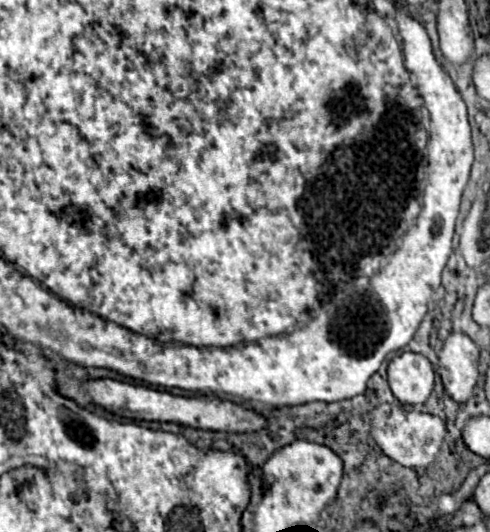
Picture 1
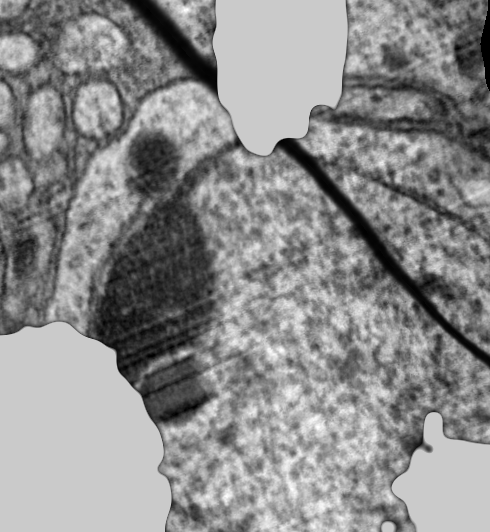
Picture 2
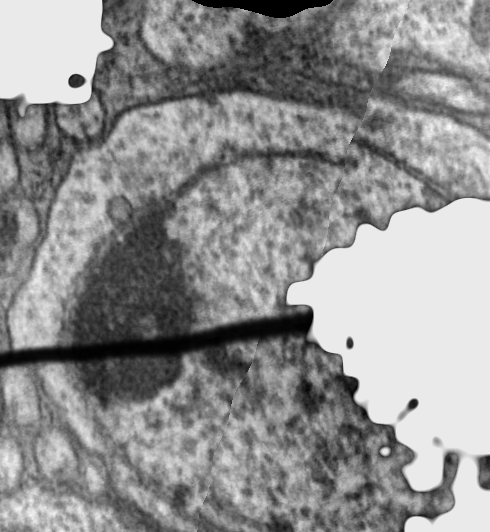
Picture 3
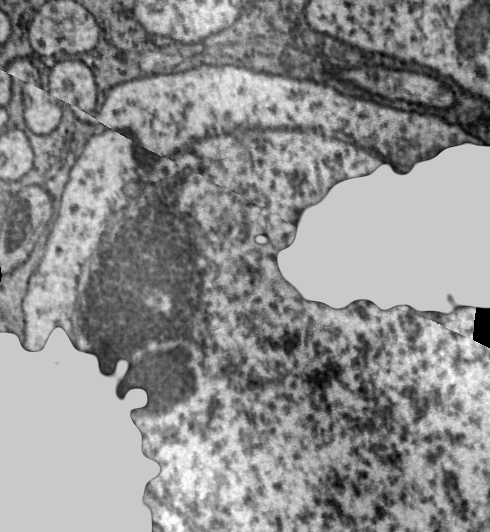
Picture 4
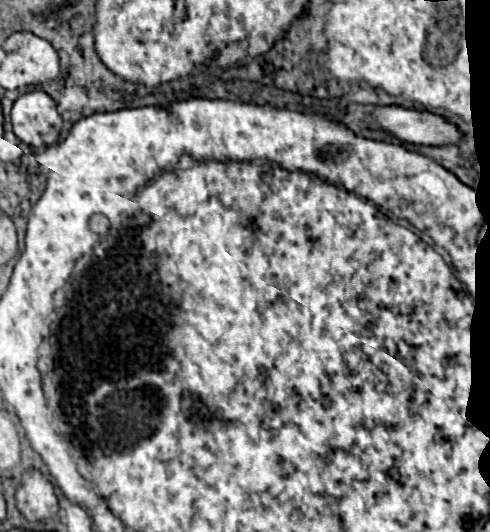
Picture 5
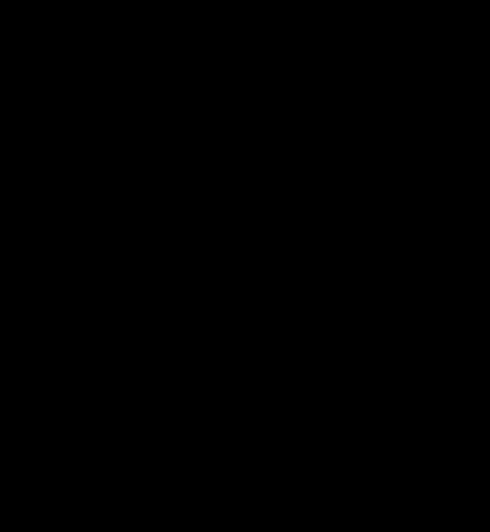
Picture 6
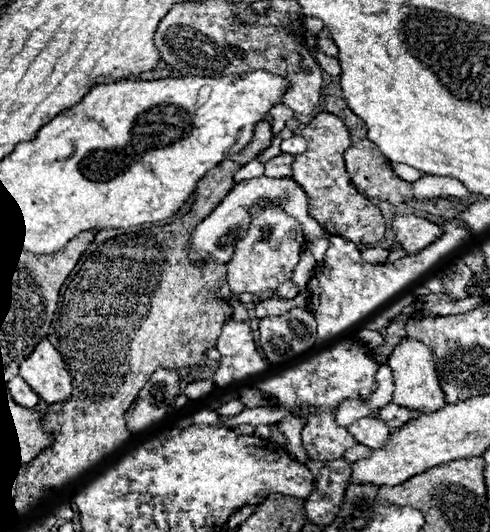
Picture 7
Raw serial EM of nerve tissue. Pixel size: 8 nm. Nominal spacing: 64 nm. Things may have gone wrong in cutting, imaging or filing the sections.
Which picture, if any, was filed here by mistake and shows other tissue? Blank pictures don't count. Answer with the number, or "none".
7

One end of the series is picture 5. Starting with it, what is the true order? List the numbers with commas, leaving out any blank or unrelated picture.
5, 3, 4, 2, 1

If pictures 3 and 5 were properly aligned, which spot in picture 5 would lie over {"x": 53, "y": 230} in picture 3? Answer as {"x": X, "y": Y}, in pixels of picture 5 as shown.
{"x": 32, "y": 248}

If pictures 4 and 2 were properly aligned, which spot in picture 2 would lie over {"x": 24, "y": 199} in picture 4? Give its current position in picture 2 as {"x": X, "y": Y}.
{"x": 28, "y": 220}

